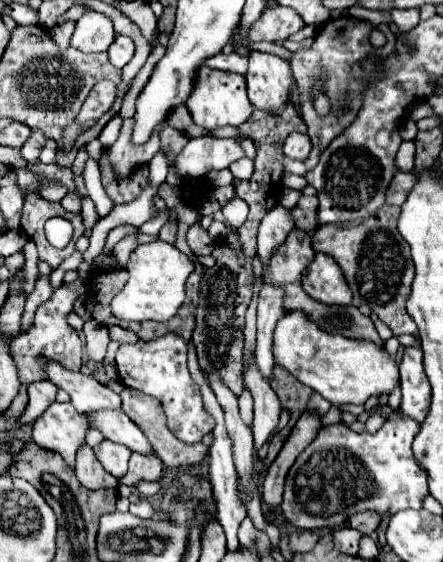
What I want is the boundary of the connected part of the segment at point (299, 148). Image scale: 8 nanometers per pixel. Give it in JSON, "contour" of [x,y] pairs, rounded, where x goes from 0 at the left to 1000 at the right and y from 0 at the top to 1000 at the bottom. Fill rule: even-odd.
{"contour":[[[659,235],[646,249],[641,249],[641,274],[655,278],[655,281],[673,281],[673,285],[686,285],[695,278],[695,267],[700,267],[704,253],[695,246],[695,238],[677,238],[677,235]]]}

